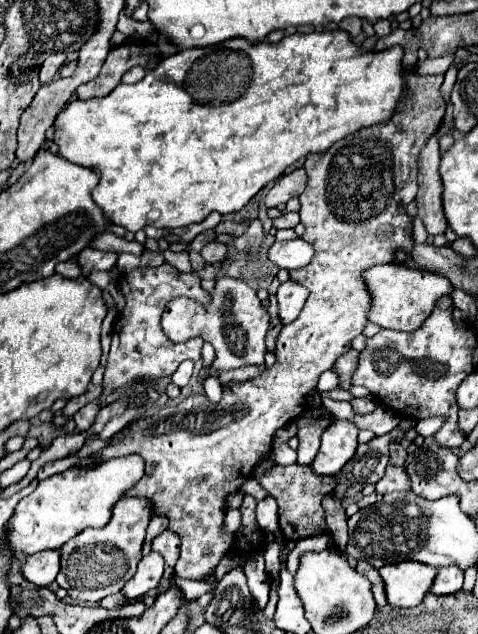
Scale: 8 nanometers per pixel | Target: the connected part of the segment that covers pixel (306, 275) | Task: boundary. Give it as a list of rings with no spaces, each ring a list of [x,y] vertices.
[[[405,72],[405,80],[407,80],[407,88],[411,92],[411,98],[405,100],[397,112],[393,114],[393,118],[387,122],[387,124],[375,124],[375,128],[363,128],[343,140],[339,140],[337,144],[333,144],[329,148],[329,152],[325,152],[325,156],[309,156],[305,160],[305,170],[307,170],[307,176],[309,176],[309,184],[305,188],[305,192],[299,196],[301,200],[301,222],[305,226],[305,234],[303,234],[303,240],[309,240],[315,248],[315,256],[313,260],[305,266],[305,268],[299,268],[299,270],[291,270],[291,278],[299,280],[299,284],[303,284],[307,290],[309,290],[309,298],[301,310],[301,314],[297,316],[297,320],[293,320],[291,324],[285,324],[285,328],[281,330],[279,338],[277,338],[277,350],[275,350],[275,364],[271,368],[267,368],[261,376],[257,376],[255,380],[251,382],[245,382],[245,384],[235,384],[231,382],[229,388],[231,392],[223,392],[223,398],[219,404],[211,404],[205,394],[195,394],[195,396],[189,396],[185,398],[183,402],[179,402],[177,406],[167,406],[167,408],[161,408],[157,410],[153,416],[147,416],[143,420],[137,420],[129,426],[129,432],[123,440],[119,442],[113,442],[109,444],[107,448],[103,448],[99,454],[95,454],[95,462],[97,460],[109,460],[113,456],[127,456],[127,454],[141,454],[143,460],[145,460],[145,478],[141,478],[137,482],[137,486],[133,486],[127,496],[143,496],[147,498],[151,504],[153,504],[153,514],[165,514],[169,518],[169,530],[177,532],[179,538],[181,538],[181,556],[175,564],[175,574],[179,578],[191,578],[191,580],[201,580],[209,574],[215,572],[219,560],[229,552],[231,544],[233,544],[233,534],[223,534],[221,532],[221,526],[223,526],[223,516],[225,516],[225,496],[231,494],[231,492],[237,492],[239,486],[243,484],[243,480],[251,478],[253,474],[253,468],[259,464],[261,456],[267,454],[271,450],[271,440],[273,440],[273,434],[287,426],[289,422],[293,422],[295,418],[299,418],[299,414],[303,414],[307,410],[307,402],[305,402],[305,394],[311,392],[315,386],[317,386],[317,380],[319,376],[325,372],[325,370],[331,370],[335,366],[335,362],[345,356],[349,350],[351,350],[351,340],[359,334],[363,334],[367,322],[369,322],[369,308],[371,308],[371,292],[367,290],[367,284],[363,280],[363,272],[369,270],[371,266],[375,264],[391,264],[395,260],[395,252],[405,252],[407,256],[411,256],[411,250],[415,246],[413,242],[413,218],[406,212],[407,205],[413,201],[415,194],[417,194],[417,156],[421,154],[421,148],[425,148],[425,140],[429,140],[429,136],[435,134],[435,130],[439,128],[441,120],[443,120],[443,114],[445,114],[445,102],[441,98],[441,84],[443,84],[443,76],[419,76],[415,72]]]

